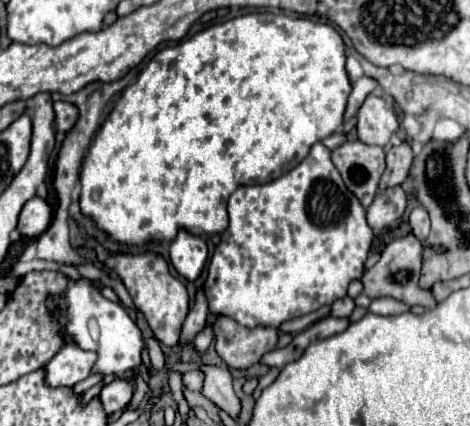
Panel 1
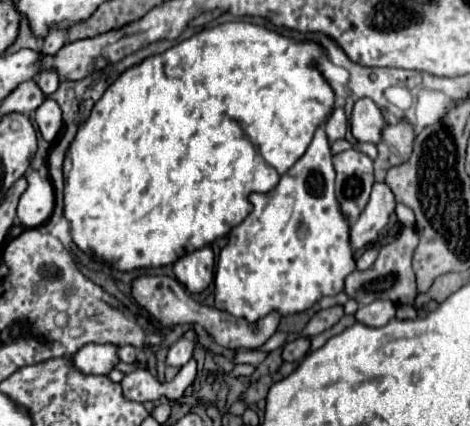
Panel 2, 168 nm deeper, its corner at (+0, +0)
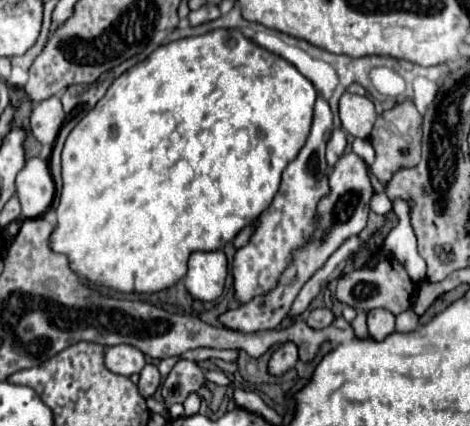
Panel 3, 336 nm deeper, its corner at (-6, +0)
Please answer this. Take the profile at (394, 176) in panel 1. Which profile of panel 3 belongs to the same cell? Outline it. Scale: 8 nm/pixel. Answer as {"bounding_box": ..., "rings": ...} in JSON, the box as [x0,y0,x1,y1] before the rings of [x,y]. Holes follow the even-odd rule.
{"bounding_box":[369,101,423,183],"rings":[[[405,101],[377,117],[369,141],[373,143],[375,153],[377,153],[375,163],[371,165],[371,173],[381,183],[387,183],[395,171],[403,167],[415,167],[419,163],[421,159],[421,121],[423,117],[419,115],[419,111],[415,109],[411,101]]]}

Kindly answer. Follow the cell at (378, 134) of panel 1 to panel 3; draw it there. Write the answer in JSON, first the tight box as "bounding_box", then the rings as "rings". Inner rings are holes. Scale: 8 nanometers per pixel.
{"bounding_box":[339,93,375,139],"rings":[[[343,93],[339,101],[339,117],[341,125],[353,137],[367,139],[375,125],[375,105],[369,97],[359,97],[351,93]]]}

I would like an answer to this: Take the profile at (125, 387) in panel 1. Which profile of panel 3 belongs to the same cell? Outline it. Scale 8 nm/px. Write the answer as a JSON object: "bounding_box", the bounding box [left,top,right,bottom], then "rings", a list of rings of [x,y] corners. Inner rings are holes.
{"bounding_box":[139,365,161,399],"rings":[[[145,365],[143,371],[139,373],[139,393],[147,399],[157,391],[159,383],[161,383],[161,377],[159,377],[157,367],[155,365]]]}

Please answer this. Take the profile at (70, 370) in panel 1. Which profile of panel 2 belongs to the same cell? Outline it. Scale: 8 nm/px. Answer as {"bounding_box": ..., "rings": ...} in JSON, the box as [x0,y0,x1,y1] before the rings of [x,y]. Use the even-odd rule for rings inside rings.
{"bounding_box":[71,343,119,375],"rings":[[[89,343],[83,349],[79,349],[75,355],[71,355],[71,359],[79,371],[93,375],[107,375],[119,363],[117,347],[109,343],[107,345]]]}

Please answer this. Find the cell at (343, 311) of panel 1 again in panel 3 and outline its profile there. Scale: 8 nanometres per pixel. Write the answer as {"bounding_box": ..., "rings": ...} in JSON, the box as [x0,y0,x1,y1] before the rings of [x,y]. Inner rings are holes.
{"bounding_box":[307,307,335,329],"rings":[[[323,307],[323,309],[313,309],[313,311],[311,311],[311,315],[309,315],[309,319],[307,319],[307,325],[313,327],[313,329],[325,329],[325,327],[329,327],[333,321],[335,321],[333,311],[327,309],[327,307]]]}

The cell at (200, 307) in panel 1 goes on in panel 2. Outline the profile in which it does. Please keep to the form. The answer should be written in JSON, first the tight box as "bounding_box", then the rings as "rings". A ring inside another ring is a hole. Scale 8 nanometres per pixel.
{"bounding_box":[167,331,195,367],"rings":[[[187,331],[177,343],[173,343],[169,347],[169,353],[167,353],[167,365],[171,367],[183,367],[191,357],[193,357],[193,349],[195,349],[195,343],[193,343],[193,331]]]}

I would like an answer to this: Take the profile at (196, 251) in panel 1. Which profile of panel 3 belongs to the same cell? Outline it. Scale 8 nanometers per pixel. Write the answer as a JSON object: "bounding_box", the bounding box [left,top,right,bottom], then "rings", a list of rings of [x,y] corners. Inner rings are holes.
{"bounding_box":[183,251,227,301],"rings":[[[195,251],[189,257],[189,271],[183,281],[193,297],[201,301],[213,301],[221,295],[225,277],[227,259],[223,251]]]}

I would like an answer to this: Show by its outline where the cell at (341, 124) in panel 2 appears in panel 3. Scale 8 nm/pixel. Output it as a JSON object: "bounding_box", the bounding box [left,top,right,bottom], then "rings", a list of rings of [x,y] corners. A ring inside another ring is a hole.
{"bounding_box":[327,127,347,167],"rings":[[[335,127],[333,133],[331,133],[331,139],[327,143],[327,163],[329,163],[329,167],[333,167],[337,163],[337,159],[343,155],[345,147],[347,147],[345,131],[341,127]]]}

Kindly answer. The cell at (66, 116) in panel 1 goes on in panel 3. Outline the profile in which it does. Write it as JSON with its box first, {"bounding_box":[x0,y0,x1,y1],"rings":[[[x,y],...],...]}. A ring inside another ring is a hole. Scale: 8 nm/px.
{"bounding_box":[31,97,67,145],"rings":[[[49,97],[49,99],[35,105],[33,115],[31,115],[31,133],[43,145],[53,145],[65,117],[67,115],[63,111],[63,105],[61,105],[59,97]]]}

